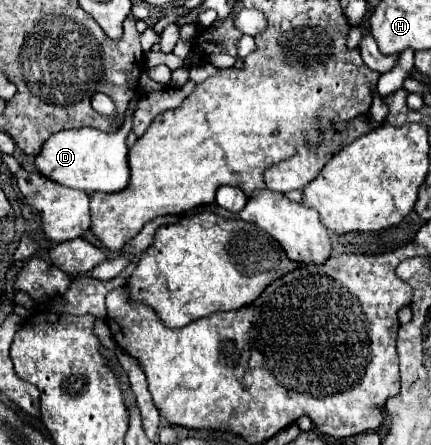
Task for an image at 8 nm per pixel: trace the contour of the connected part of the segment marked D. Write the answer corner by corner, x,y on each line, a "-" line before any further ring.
134,110
128,112
126,121
114,134
106,134
92,128
76,128
76,130
60,130
58,134
50,136
34,160
38,172
46,176
48,180
54,180
68,188
84,190
88,194
124,190
130,180
126,134
130,132
130,126
132,126
132,114

